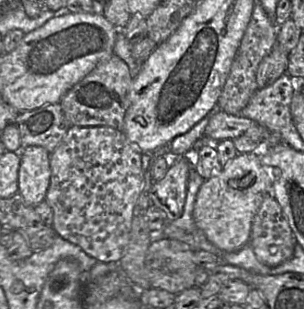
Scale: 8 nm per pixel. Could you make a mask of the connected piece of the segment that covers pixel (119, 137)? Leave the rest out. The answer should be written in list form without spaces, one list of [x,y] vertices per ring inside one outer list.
[[[69,126],[65,136],[62,138],[60,143],[57,145],[53,152],[49,153],[51,178],[44,201],[47,202],[47,204],[53,211],[52,228],[54,229],[56,234],[74,244],[75,246],[80,247],[87,255],[94,258],[98,262],[119,263],[122,256],[125,254],[125,248],[129,242],[133,210],[144,186],[141,153],[142,152],[136,147],[136,145],[130,142],[127,139],[126,135],[118,129],[114,129],[109,126]]]

